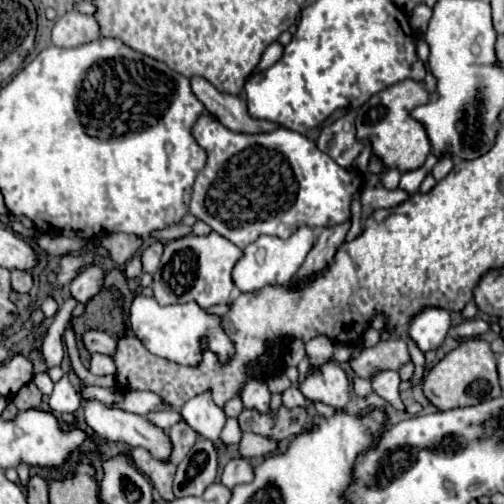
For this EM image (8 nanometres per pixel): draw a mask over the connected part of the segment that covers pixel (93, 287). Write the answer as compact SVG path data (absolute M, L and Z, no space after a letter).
M90 266L90 268L84 268L72 282L70 282L70 294L86 304L92 296L96 296L100 292L104 284L104 272L98 268L98 266Z

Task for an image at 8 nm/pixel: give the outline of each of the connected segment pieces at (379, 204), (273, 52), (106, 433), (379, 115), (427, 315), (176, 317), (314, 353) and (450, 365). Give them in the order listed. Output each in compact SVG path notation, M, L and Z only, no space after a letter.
M366 188L360 194L362 202L362 218L366 220L374 210L378 208L394 208L396 204L402 204L408 198L408 192L402 188L396 190L386 190L386 188Z
M274 42L274 44L270 44L270 46L268 46L268 48L263 53L264 55L262 55L259 64L253 70L251 75L262 72L266 70L266 68L269 68L275 64L276 60L282 56L282 52L284 52L284 46L282 46L280 42Z
M72 368L68 370L68 378L70 378L72 386L76 388L76 392L78 392L78 396L80 396L80 408L84 410L84 420L86 420L86 424L88 424L94 432L98 432L100 436L104 436L104 438L110 440L110 442L124 442L124 444L128 444L128 446L132 446L132 448L142 446L142 448L146 448L146 450L148 450L154 458L158 458L158 460L166 460L166 458L170 456L172 444L170 444L170 440L168 440L168 436L166 436L166 432L164 432L162 428L150 424L144 416L138 416L138 414L126 412L126 410L108 406L108 404L104 404L104 402L100 402L100 400L94 400L94 398L82 398L82 392L88 388L88 384L84 384L84 382L74 374Z
M406 78L398 84L384 88L382 92L374 94L364 106L360 106L358 118L356 118L358 138L364 142L372 140L374 154L378 154L382 158L386 168L398 168L400 172L416 170L424 164L426 156L432 152L424 126L410 114L412 108L426 104L428 100L430 100L430 94L426 92L424 82Z
M426 306L422 312L410 318L408 336L422 352L436 350L450 330L450 314L444 308Z
M136 296L130 306L130 328L140 338L140 342L156 356L172 360L184 366L198 366L202 362L202 344L206 340L206 350L218 356L218 362L228 362L234 354L234 342L222 328L222 318L206 312L194 300L186 304L160 306L154 298Z
M316 336L314 340L310 340L306 344L306 352L310 356L310 366L320 364L320 360L332 360L332 352L324 350L326 346L330 348L330 340L326 340L324 336Z
M470 338L446 354L444 360L440 360L426 376L424 394L438 410L476 406L484 400L498 398L502 394L502 388L496 372L496 354L492 352L490 344L482 338Z

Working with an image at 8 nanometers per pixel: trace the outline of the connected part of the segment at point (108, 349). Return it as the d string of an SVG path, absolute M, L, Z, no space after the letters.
M88 330L84 334L84 344L86 344L86 348L88 348L90 354L100 352L100 354L112 356L114 350L116 350L116 338L112 338L106 332L100 332L100 330Z

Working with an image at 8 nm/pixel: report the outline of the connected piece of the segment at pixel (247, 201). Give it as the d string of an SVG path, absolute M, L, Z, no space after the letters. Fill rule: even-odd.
M200 116L192 134L198 144L208 152L208 164L196 178L190 212L242 250L262 234L288 238L302 226L328 228L344 224L350 216L352 196L360 192L364 182L356 170L352 172L338 166L328 154L318 150L316 142L288 128L278 128L274 132L252 136L228 132L228 128L224 128L224 124L220 124L216 118ZM256 222L264 222L264 228L248 228Z

